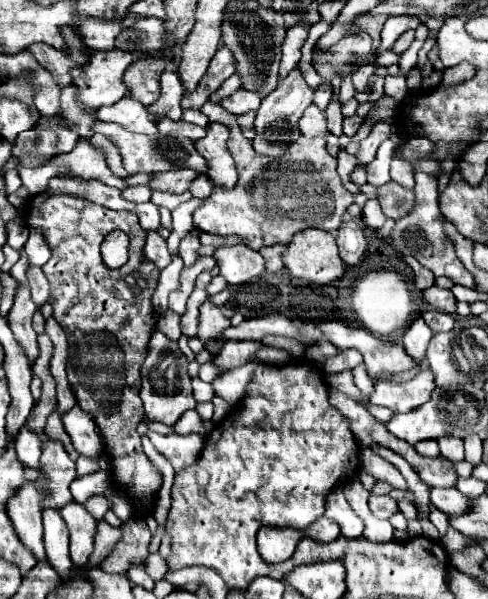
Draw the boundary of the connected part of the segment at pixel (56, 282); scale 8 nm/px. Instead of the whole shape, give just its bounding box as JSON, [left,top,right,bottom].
[25,192,161,498]

